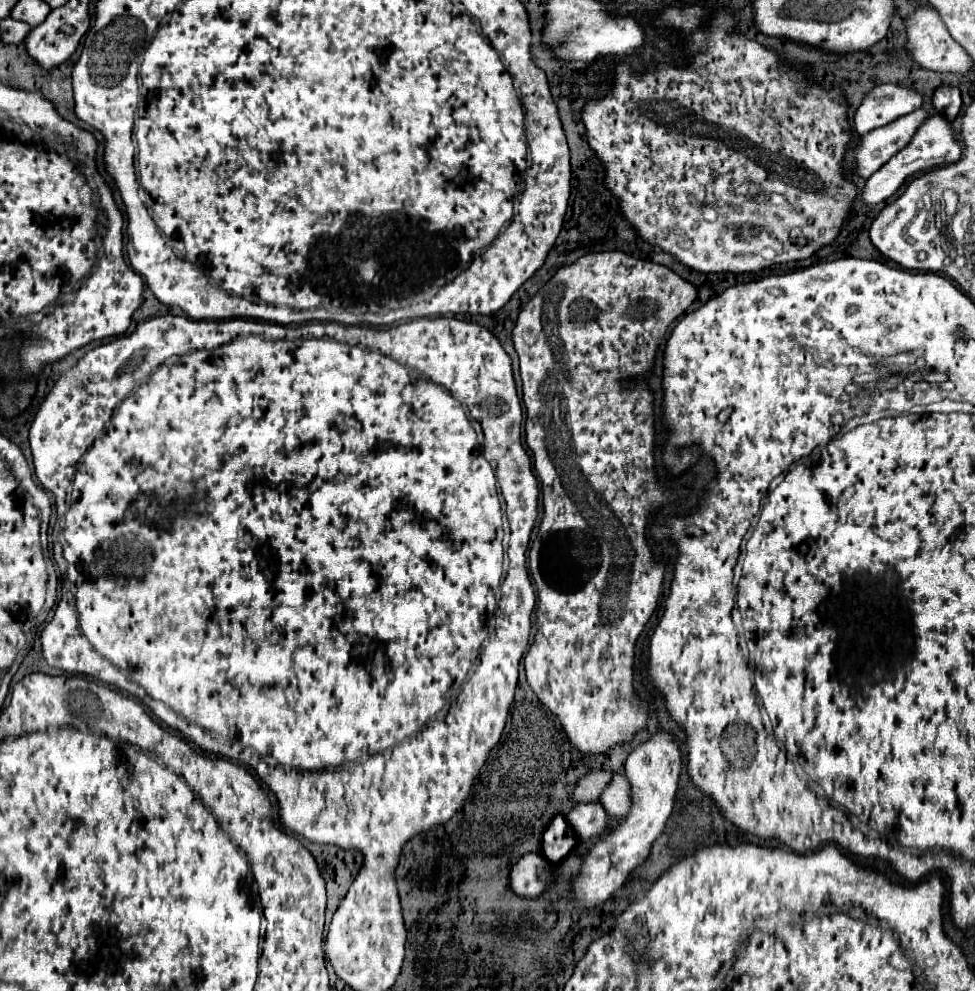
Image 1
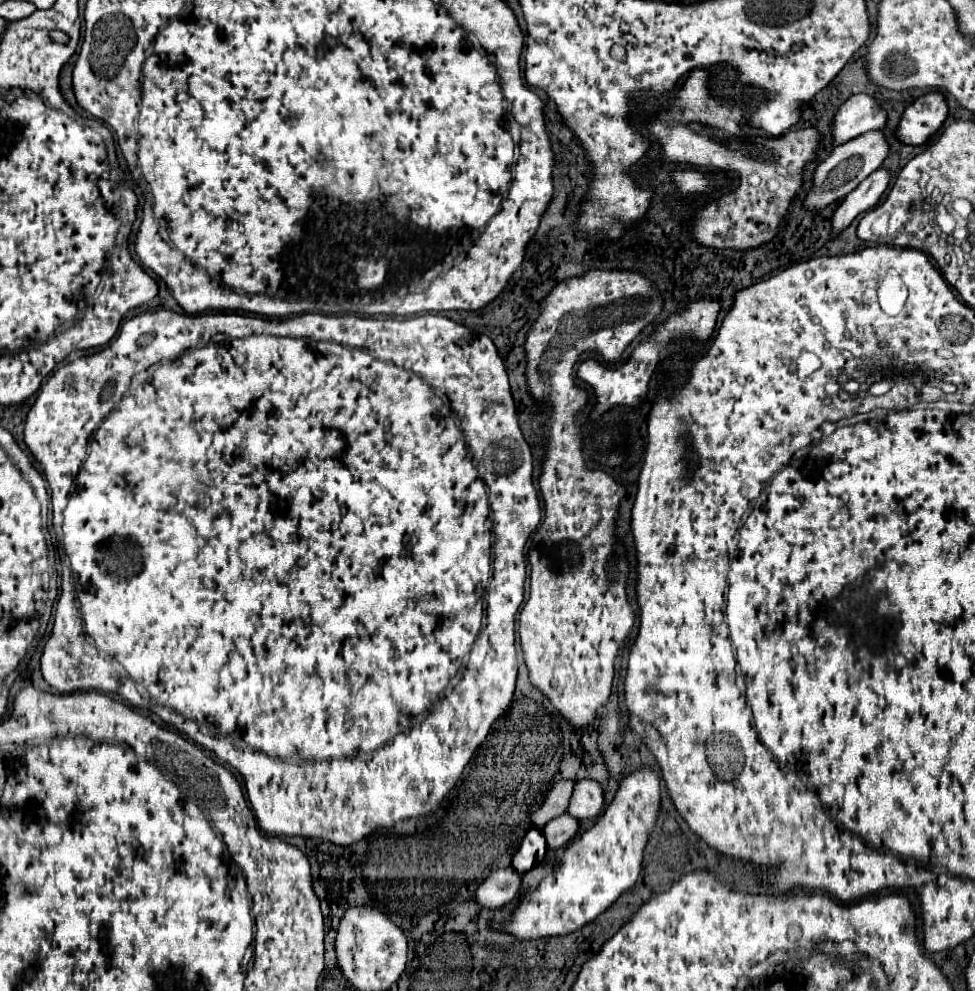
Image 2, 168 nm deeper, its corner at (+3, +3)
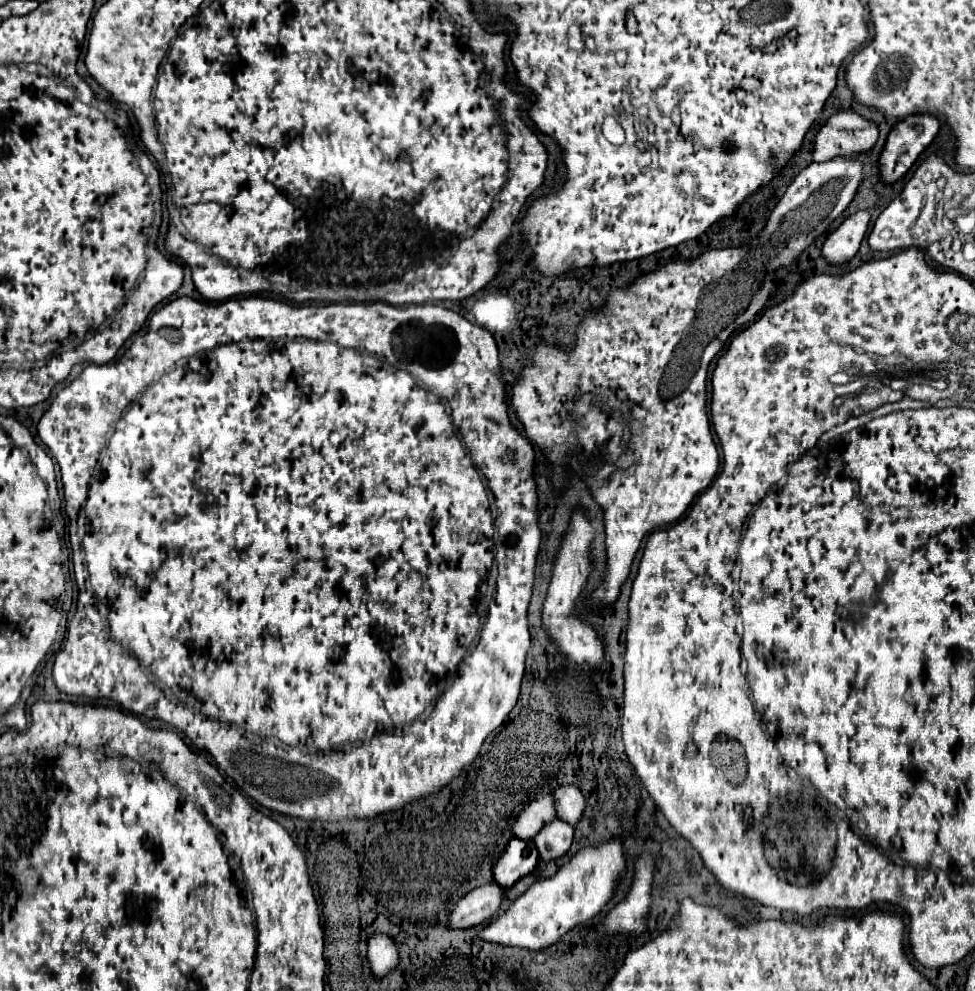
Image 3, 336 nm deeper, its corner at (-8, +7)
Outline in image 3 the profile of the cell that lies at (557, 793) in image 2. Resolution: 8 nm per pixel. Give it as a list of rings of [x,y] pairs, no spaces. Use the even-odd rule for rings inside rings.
[[[549,793],[527,805],[527,809],[519,815],[515,823],[513,833],[519,839],[533,839],[545,825],[549,825],[555,819],[557,819],[557,805],[555,797]]]

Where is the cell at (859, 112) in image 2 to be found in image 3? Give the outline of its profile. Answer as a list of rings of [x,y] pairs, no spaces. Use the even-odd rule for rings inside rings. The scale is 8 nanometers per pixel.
[[[853,109],[837,111],[817,133],[813,159],[825,161],[837,155],[857,155],[857,151],[871,149],[877,139],[879,129],[873,121]]]

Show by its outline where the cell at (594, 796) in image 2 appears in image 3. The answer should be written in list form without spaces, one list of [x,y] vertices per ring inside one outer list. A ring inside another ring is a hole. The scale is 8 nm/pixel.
[[[563,785],[553,795],[557,795],[557,817],[577,825],[587,807],[587,795],[577,785]]]

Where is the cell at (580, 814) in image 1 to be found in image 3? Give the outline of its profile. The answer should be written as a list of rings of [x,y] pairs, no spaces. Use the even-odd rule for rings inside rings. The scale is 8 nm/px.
[[[555,819],[553,823],[545,825],[539,831],[539,835],[535,837],[541,861],[551,861],[551,859],[563,857],[573,843],[573,833],[575,833],[573,825],[561,821],[561,819]]]

